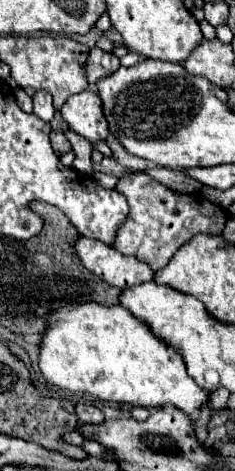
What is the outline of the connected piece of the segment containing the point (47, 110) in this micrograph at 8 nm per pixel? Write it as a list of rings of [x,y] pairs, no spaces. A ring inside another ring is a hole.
[[[45,91],[35,93],[35,97],[33,97],[33,115],[37,115],[41,121],[49,123],[53,119],[53,113],[55,113],[55,107],[51,103],[51,95],[45,93]]]

